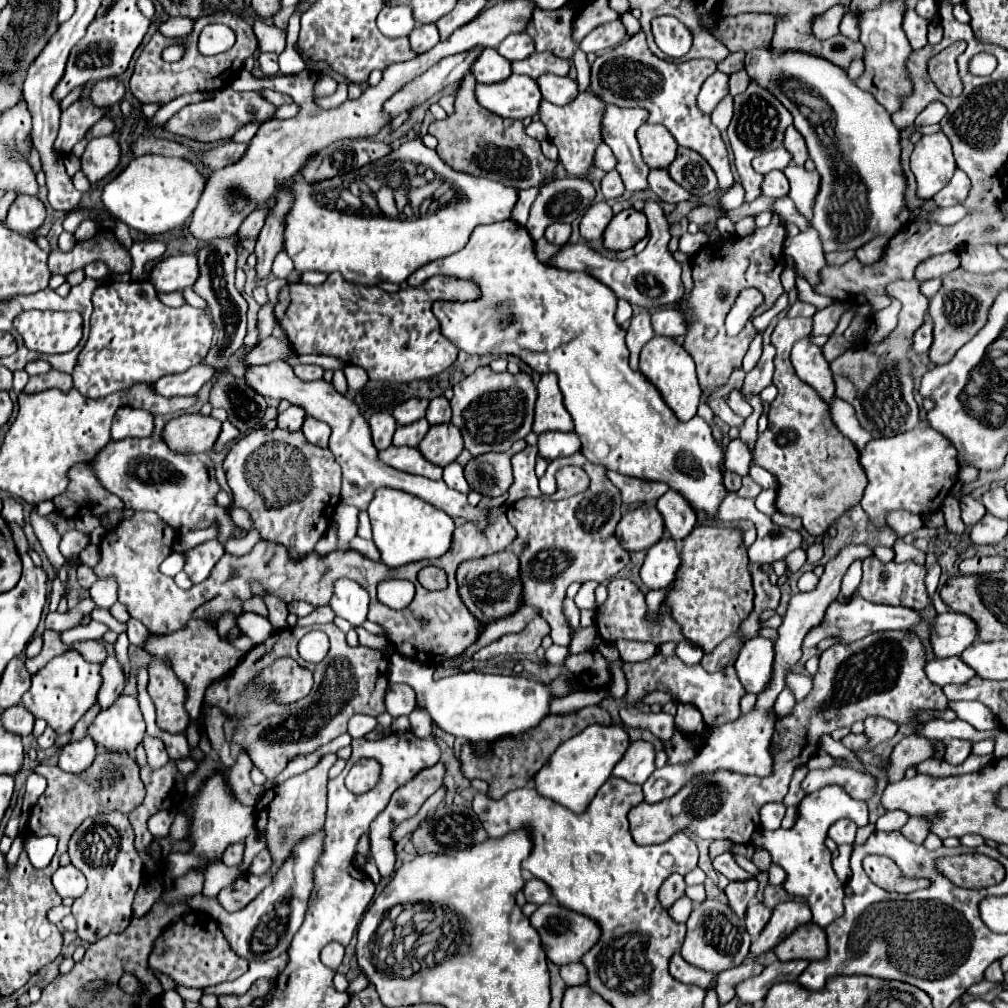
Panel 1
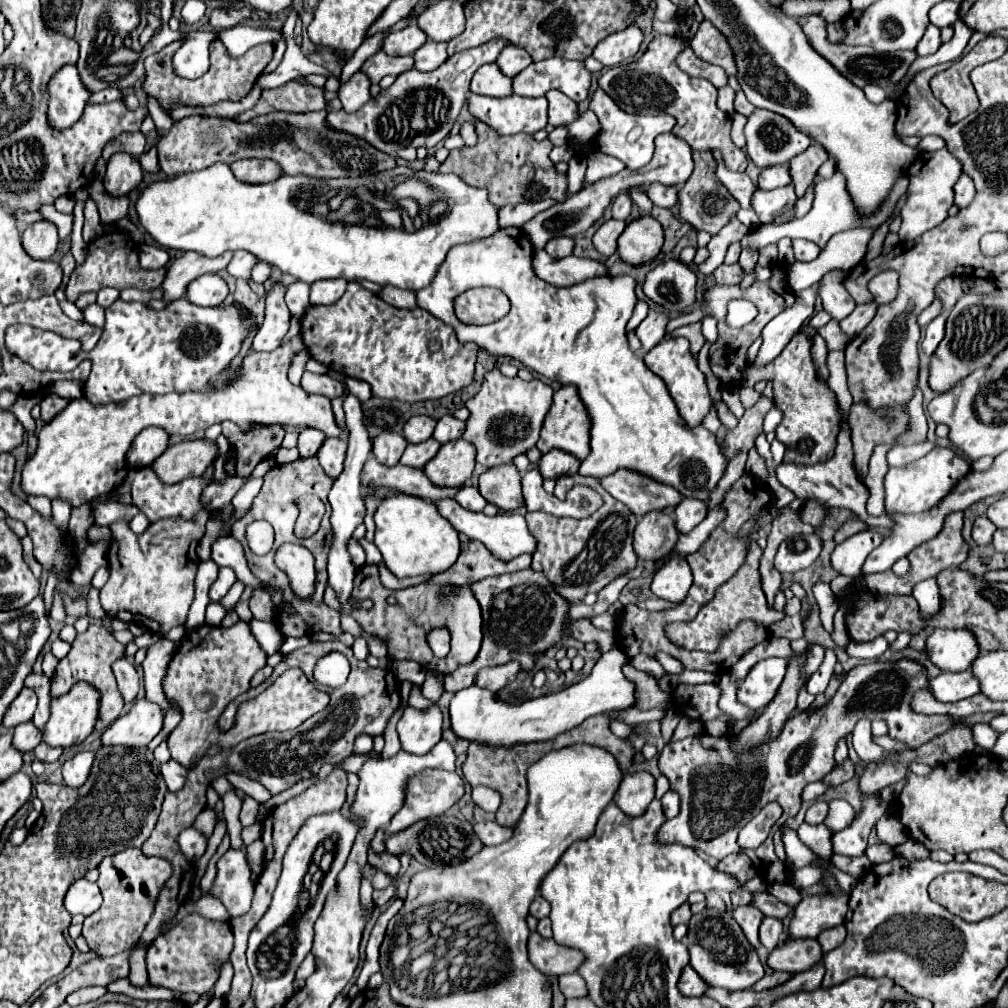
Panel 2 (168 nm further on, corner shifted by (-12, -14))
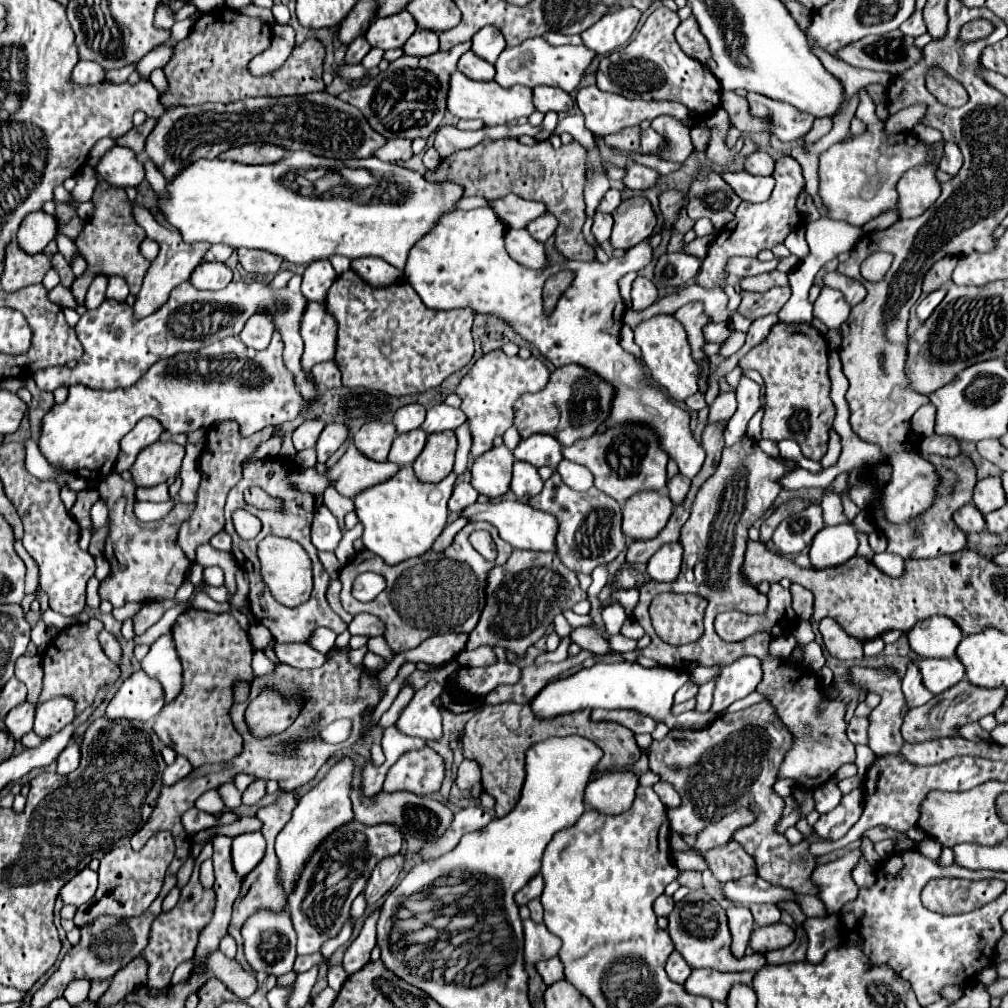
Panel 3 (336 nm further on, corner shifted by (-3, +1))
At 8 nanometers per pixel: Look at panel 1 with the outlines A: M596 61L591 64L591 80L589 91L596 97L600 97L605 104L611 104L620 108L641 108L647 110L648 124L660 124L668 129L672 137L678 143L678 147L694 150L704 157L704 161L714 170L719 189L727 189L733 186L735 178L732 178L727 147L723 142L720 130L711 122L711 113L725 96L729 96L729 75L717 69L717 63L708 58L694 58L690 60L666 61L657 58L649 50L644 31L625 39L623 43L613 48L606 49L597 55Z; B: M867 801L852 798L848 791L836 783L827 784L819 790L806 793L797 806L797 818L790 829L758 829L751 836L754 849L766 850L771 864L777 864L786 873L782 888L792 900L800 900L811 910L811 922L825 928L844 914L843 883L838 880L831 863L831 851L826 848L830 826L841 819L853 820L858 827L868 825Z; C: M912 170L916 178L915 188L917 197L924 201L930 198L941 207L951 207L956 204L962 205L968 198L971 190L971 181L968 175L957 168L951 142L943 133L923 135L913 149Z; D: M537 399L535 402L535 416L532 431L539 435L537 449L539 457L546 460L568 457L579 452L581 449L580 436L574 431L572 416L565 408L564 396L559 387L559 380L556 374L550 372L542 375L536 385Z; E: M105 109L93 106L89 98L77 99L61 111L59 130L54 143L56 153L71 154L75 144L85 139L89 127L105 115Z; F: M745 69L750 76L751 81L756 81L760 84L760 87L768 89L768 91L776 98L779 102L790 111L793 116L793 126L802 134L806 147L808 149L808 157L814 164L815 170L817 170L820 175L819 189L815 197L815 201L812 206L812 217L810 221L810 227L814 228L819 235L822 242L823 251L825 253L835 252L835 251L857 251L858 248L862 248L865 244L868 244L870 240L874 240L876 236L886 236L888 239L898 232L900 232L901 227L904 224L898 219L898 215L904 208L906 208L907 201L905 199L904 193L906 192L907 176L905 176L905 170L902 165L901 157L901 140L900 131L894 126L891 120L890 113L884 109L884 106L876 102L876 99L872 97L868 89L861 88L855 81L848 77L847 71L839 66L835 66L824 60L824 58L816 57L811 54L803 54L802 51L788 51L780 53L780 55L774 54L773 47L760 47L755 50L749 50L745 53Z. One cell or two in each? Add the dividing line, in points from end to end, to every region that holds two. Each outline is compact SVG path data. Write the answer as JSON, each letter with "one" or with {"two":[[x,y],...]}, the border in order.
{"A":{"two":[[716,68],[701,84],[695,100],[699,110],[704,114],[710,115]]},"B":"one","C":{"two":[[956,166],[949,180],[933,197]]},"D":{"two":[[573,431],[559,431],[555,429],[538,434]]},"E":"one","F":"one"}

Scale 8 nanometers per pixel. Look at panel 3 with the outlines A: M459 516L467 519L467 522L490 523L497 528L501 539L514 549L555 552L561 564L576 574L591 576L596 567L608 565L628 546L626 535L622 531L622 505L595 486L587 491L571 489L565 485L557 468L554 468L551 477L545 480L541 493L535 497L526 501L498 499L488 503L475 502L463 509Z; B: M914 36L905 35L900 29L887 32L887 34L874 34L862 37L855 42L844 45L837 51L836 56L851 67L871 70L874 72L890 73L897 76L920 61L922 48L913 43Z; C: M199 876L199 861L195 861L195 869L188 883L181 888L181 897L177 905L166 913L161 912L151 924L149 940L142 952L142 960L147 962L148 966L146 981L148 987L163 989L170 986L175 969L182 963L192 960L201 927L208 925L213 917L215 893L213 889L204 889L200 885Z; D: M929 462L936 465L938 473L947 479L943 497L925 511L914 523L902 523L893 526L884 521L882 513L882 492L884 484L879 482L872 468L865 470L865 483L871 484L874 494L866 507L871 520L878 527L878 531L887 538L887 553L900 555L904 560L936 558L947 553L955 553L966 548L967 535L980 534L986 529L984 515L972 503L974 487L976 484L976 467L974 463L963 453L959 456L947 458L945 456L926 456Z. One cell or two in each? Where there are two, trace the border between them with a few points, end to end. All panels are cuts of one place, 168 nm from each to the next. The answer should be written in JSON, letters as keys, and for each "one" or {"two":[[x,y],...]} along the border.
{"A":{"two":[[525,502],[532,508],[548,512],[555,519],[557,527],[555,529],[554,551]]},"B":"one","C":"one","D":{"two":[[971,502],[963,504],[953,514],[954,522],[966,535]]}}

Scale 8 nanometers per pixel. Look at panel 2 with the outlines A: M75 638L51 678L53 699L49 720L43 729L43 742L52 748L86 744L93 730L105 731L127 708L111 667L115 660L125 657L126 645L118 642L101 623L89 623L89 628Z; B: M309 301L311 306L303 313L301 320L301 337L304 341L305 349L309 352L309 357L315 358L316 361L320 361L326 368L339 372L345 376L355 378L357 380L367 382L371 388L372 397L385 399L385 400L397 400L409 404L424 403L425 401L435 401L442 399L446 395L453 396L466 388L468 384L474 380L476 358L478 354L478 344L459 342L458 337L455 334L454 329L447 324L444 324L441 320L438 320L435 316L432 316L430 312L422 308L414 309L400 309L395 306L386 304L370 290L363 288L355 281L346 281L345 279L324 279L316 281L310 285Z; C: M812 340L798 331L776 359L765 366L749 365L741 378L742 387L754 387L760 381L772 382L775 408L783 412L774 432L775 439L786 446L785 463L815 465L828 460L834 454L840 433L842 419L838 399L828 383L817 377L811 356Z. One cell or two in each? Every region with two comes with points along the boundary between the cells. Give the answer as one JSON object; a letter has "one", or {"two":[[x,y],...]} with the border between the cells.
{"A":{"two":[[53,698],[64,695],[79,680],[89,683],[99,693],[95,729]]},"B":{"two":[[349,281],[343,294],[333,303],[311,306]]},"C":"one"}

